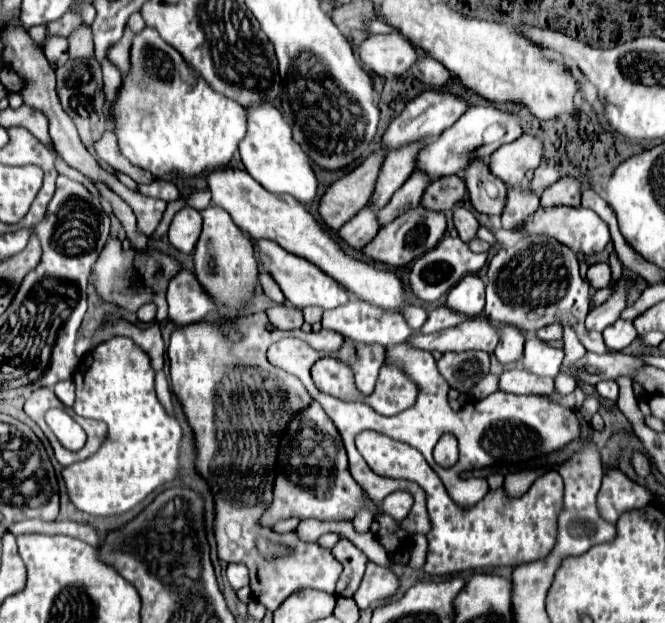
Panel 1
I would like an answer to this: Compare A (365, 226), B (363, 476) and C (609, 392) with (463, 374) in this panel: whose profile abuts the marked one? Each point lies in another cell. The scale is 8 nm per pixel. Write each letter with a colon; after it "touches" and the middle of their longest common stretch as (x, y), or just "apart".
A: apart
B: touches (442, 375)
C: apart

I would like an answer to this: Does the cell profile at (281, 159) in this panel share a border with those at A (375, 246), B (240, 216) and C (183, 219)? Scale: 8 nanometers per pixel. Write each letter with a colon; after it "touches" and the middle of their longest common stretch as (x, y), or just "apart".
A: apart
B: touches (272, 191)
C: apart

